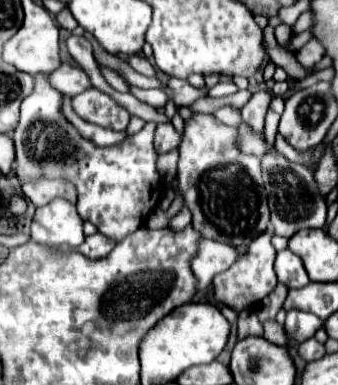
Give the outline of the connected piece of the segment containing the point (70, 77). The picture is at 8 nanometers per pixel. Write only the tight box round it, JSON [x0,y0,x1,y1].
[50,62,92,96]

